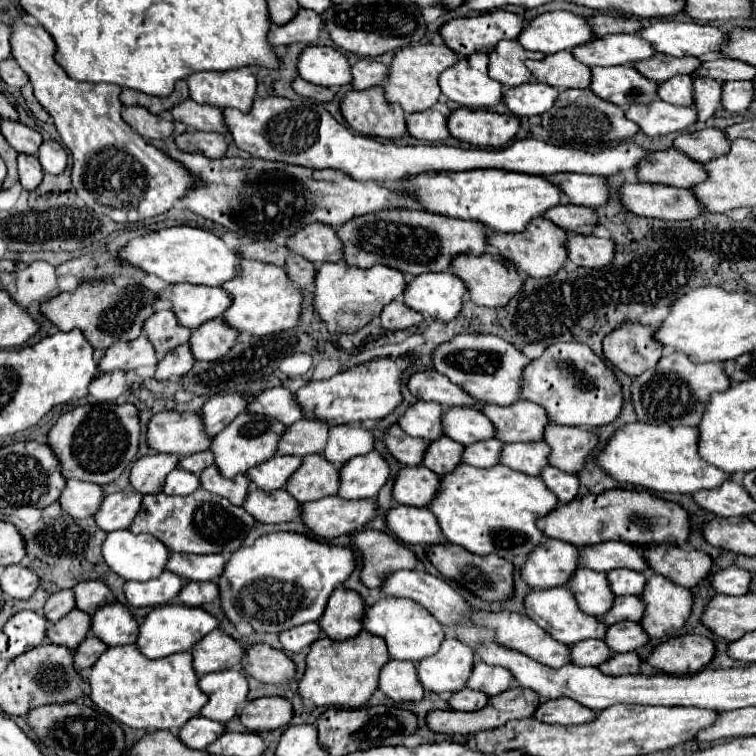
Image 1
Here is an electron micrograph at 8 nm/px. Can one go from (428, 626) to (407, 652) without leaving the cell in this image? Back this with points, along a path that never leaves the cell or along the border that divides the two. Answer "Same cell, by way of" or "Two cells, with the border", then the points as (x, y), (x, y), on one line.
Same cell, by way of (423, 642)

